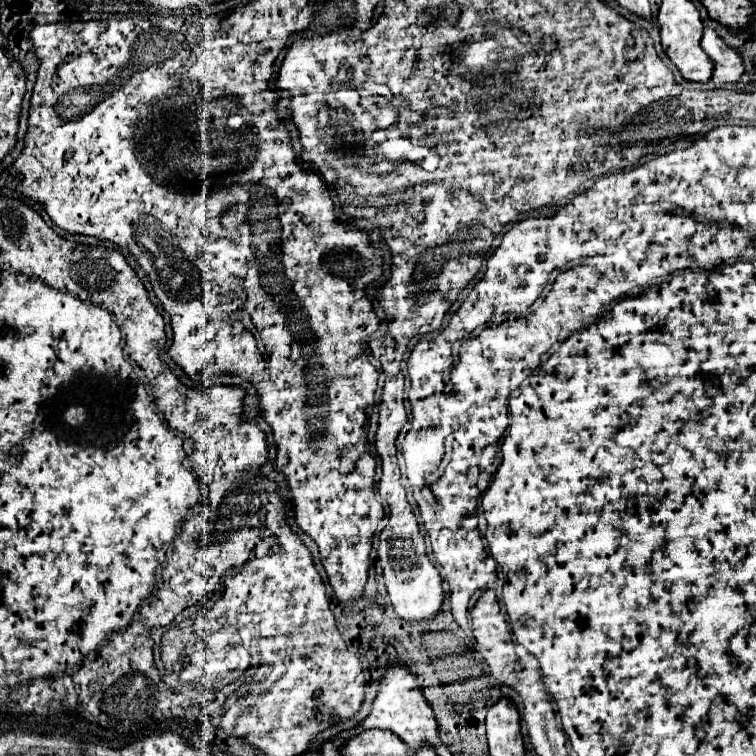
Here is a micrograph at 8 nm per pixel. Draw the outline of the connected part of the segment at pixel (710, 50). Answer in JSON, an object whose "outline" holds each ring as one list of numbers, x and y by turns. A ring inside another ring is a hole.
{"outline":[[706,27,706,33,702,37,702,49,710,55,710,59,714,61,714,83,740,83,740,77,744,73,744,65,740,55,730,49,716,33,708,33,712,31,710,27]]}

